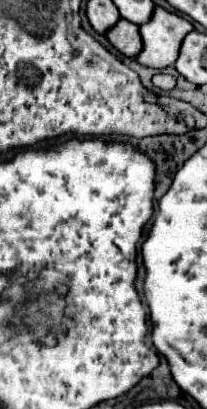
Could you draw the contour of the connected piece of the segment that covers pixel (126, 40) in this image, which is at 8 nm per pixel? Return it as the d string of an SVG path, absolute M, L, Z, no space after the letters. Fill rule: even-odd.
M119 19L117 25L113 29L109 29L109 33L105 35L111 45L121 51L125 57L137 57L141 53L141 35L139 35L139 27Z

